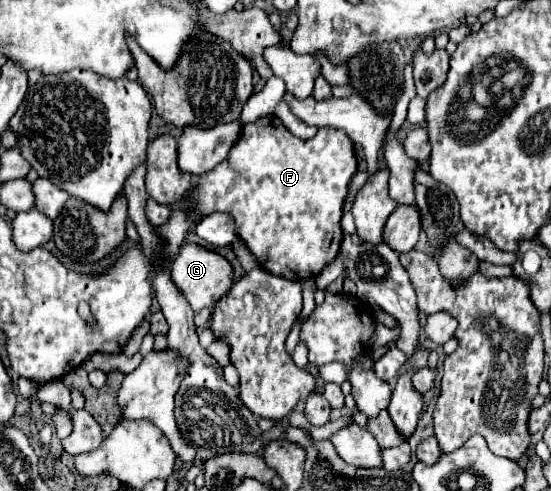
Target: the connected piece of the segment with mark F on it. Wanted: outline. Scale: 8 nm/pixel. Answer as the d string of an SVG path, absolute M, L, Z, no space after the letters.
M266 116L242 128L242 134L232 146L228 158L218 164L212 174L208 172L200 176L194 190L188 190L188 196L192 196L196 206L196 218L212 212L230 214L236 220L236 232L248 244L264 270L288 280L306 280L318 276L340 252L342 206L354 172L354 144L344 130L320 128L314 138L300 140L288 132L276 116Z

